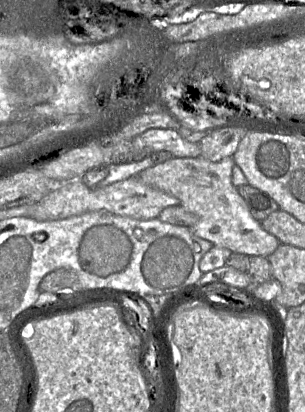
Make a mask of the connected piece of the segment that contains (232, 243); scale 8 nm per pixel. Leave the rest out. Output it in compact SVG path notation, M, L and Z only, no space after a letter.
M200 156L196 158L173 157L143 170L137 176L145 184L178 198L181 206L197 215L197 223L190 228L198 237L210 241L214 246L227 248L234 253L268 257L281 243L274 235L264 230L261 222L252 216L247 203L238 192L238 187L233 185L232 169L234 166L233 156L225 157L218 162L211 162Z

